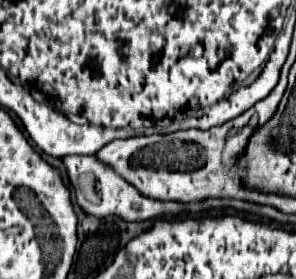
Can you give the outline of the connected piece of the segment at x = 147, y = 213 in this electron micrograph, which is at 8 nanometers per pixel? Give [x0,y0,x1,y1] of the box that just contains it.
[62,155,212,223]

